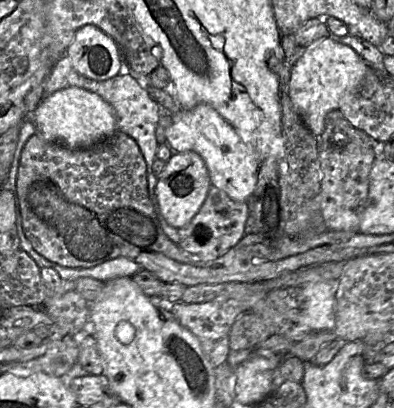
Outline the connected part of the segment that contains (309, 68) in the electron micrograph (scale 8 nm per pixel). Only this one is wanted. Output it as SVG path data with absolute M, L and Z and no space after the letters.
M330 35L302 51L291 68L288 93L305 126L314 136L321 136L326 115L339 109L340 100L361 82L369 68L355 50Z

